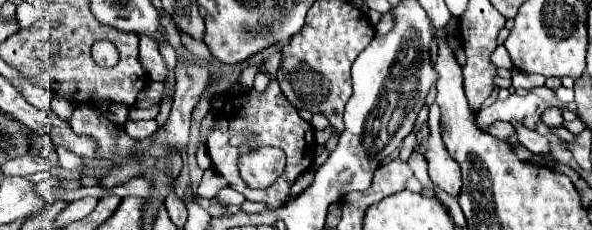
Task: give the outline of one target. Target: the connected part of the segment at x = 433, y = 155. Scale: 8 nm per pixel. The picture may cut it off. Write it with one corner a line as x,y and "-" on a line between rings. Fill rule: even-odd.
437,103
431,105
429,125
431,125
431,137
429,137
429,149
427,149
429,177
445,193
459,197
461,167
455,163
455,159
451,159
451,155
447,155
447,149
443,145
441,131
439,131
439,105

